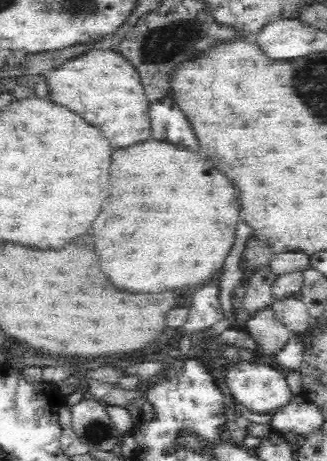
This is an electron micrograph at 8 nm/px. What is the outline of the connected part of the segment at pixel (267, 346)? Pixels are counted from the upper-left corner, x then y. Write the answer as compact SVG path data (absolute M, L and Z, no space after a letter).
M270 306L259 310L246 322L246 331L257 344L259 358L272 363L273 356L277 356L292 338L293 333L276 319Z

